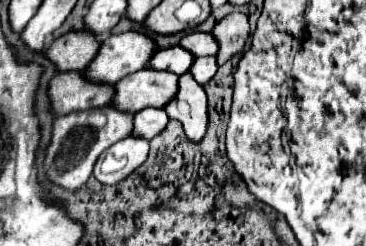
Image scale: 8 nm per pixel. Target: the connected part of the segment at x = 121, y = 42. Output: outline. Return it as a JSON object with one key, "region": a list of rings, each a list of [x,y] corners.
{"region":[[[136,30],[104,36],[96,58],[86,68],[86,78],[116,84],[120,78],[144,70],[156,50],[156,42]]]}

